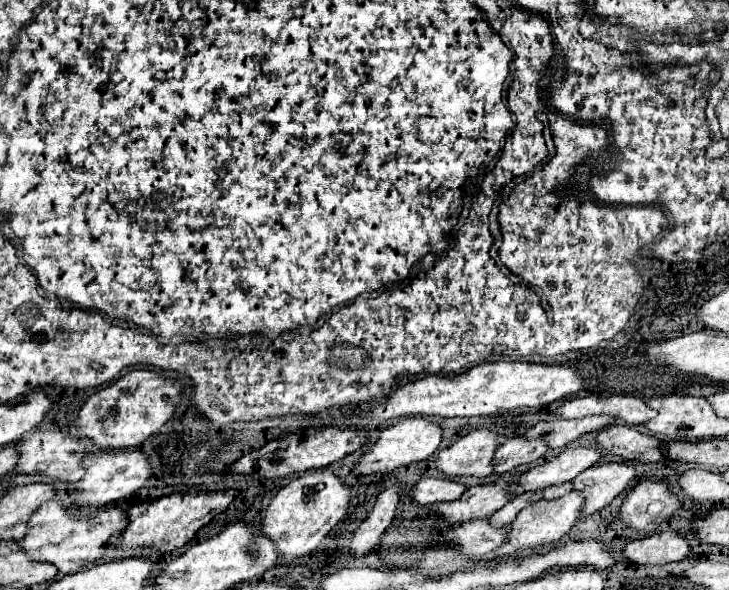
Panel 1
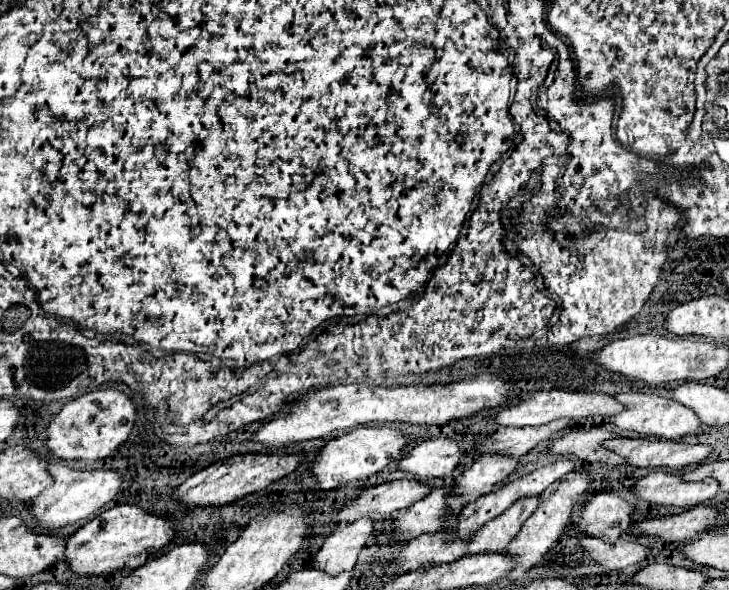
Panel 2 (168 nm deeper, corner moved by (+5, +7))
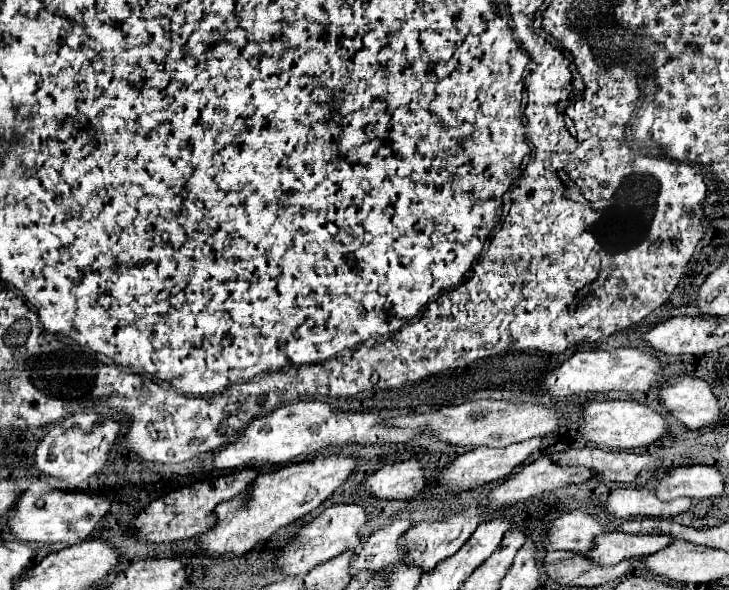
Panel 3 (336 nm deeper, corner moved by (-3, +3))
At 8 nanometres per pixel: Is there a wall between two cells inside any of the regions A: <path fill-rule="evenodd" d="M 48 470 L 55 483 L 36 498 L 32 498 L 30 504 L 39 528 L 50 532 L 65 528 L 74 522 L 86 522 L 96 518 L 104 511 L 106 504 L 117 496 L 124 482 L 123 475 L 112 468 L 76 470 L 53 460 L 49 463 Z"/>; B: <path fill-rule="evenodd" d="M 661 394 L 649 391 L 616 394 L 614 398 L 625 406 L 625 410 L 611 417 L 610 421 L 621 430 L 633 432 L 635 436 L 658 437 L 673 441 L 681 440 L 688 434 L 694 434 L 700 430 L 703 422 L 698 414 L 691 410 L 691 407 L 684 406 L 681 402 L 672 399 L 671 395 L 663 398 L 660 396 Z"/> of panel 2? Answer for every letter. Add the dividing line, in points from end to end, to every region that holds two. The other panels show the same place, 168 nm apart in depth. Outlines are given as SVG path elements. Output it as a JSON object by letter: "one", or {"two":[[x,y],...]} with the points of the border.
{"A":"one","B":"one"}

